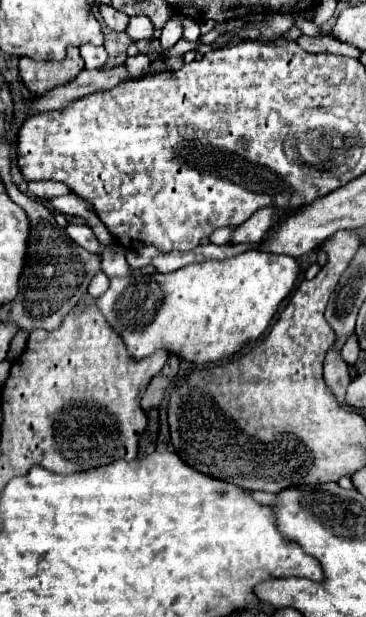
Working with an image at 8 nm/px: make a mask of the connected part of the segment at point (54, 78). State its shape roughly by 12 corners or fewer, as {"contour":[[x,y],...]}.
{"contour":[[78,48],[64,60],[20,58],[20,76],[36,96],[66,84],[84,60]]}

